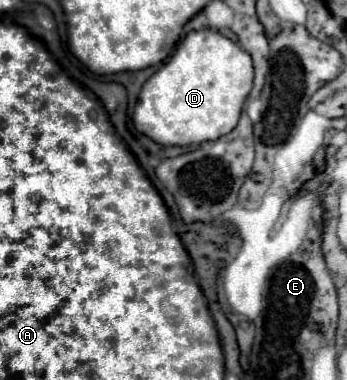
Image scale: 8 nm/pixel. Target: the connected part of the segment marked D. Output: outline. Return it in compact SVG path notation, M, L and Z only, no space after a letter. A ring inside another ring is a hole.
M216 30L188 32L188 36L176 46L176 52L162 64L162 68L144 82L132 114L134 126L162 146L192 146L208 140L218 140L238 124L244 100L252 90L252 80L252 58L248 52L244 52L244 48Z

